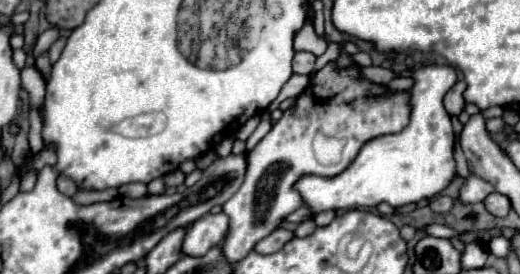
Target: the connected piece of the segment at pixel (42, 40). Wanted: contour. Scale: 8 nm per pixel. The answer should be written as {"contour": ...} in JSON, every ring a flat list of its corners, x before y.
{"contour":[[52,27,52,29,44,31,42,35,38,35,36,45,34,45,34,51,32,51,34,59,36,59,38,55,42,55,44,51,48,51,48,49,50,49,50,45,52,45,56,39,58,39,58,29,56,29,56,27]]}

